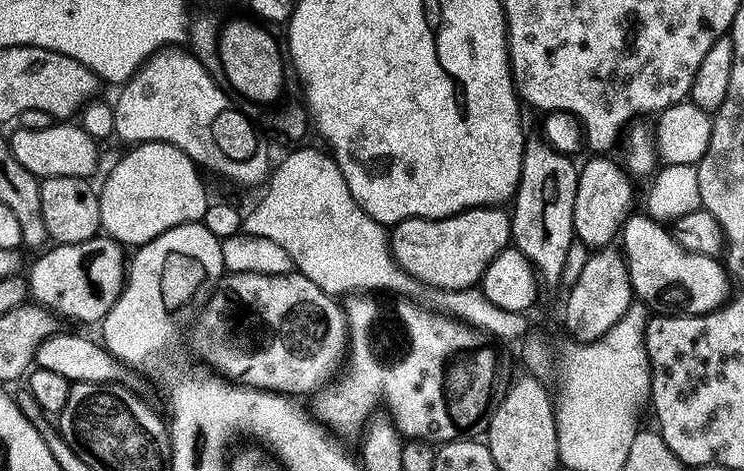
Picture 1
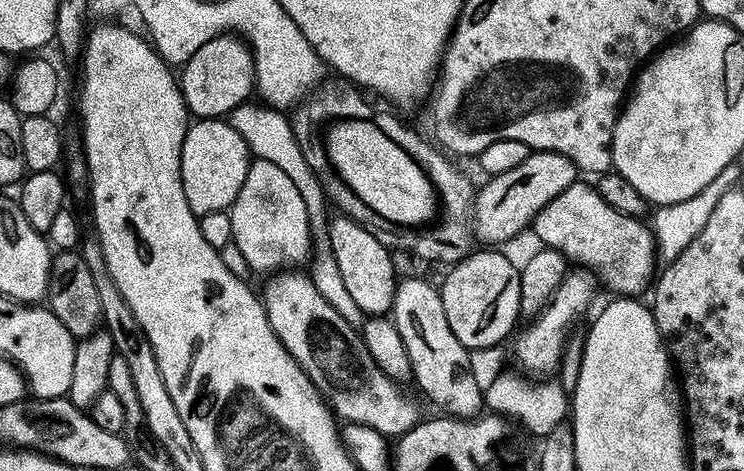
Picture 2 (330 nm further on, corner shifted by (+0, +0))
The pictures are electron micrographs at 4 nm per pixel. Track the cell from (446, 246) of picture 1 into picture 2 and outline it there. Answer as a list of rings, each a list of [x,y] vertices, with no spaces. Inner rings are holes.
[[[532,150],[521,165],[497,176],[488,176],[485,184],[479,185],[471,213],[475,239],[485,240],[488,246],[500,246],[503,240],[514,239],[523,228],[531,225],[542,206],[554,202],[554,198],[558,198],[566,186],[577,183],[577,180],[578,169],[570,158],[557,152]]]

